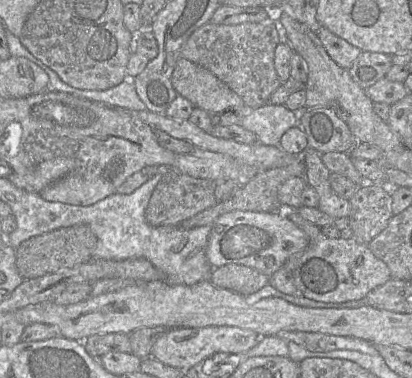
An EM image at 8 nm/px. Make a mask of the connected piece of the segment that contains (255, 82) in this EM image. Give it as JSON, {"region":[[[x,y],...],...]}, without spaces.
{"region":[[[274,21],[244,23],[235,26],[215,25],[209,22],[187,39],[181,48],[180,57],[209,70],[235,92],[247,108],[255,110],[266,105],[271,95],[283,84],[274,67],[275,50],[281,41],[282,30]]]}

